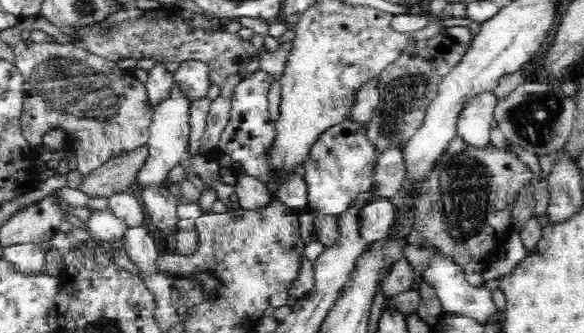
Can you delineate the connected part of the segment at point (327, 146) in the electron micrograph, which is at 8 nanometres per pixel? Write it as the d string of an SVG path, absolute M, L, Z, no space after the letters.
M347 118L319 134L302 169L310 210L337 217L351 206L353 198L370 190L379 152L369 142L366 130L367 124Z

